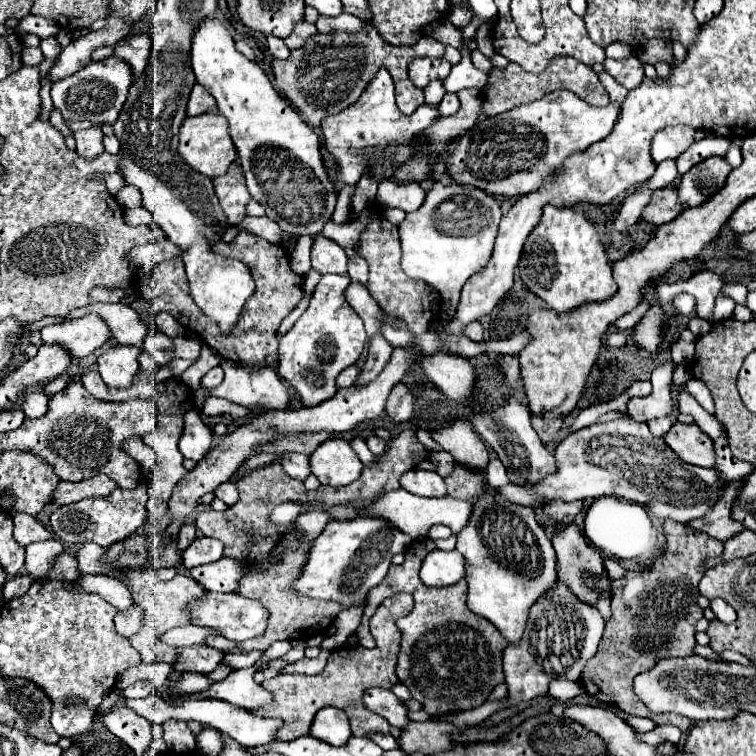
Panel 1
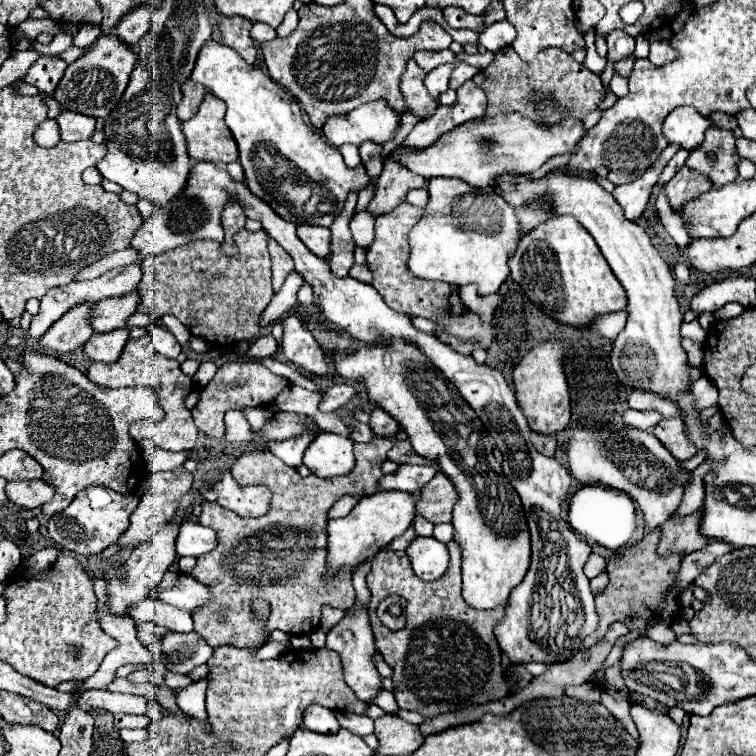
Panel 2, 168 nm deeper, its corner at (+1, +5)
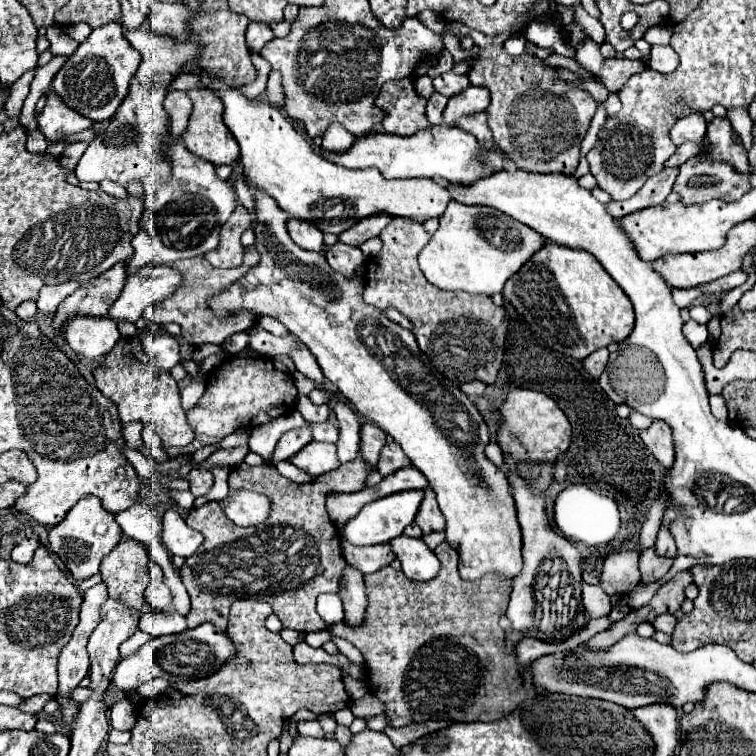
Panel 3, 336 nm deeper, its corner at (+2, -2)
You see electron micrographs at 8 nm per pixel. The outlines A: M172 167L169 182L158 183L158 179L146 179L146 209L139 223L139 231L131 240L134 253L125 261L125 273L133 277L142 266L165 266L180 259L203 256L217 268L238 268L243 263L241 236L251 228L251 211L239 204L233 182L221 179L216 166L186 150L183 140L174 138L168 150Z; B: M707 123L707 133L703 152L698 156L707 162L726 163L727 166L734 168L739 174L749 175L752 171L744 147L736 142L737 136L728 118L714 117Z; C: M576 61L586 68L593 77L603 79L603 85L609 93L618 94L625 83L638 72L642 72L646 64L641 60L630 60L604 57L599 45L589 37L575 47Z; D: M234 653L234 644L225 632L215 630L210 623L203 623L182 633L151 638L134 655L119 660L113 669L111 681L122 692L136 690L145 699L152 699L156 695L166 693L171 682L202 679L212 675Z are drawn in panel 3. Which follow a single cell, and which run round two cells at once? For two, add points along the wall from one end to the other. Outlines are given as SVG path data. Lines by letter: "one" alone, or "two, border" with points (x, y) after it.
A: two, border (239, 204), (219, 230), (219, 243), (211, 251), (202, 255)
B: one
C: one
D: two, border (170, 682), (166, 678), (157, 676), (147, 682), (142, 682), (134, 689)

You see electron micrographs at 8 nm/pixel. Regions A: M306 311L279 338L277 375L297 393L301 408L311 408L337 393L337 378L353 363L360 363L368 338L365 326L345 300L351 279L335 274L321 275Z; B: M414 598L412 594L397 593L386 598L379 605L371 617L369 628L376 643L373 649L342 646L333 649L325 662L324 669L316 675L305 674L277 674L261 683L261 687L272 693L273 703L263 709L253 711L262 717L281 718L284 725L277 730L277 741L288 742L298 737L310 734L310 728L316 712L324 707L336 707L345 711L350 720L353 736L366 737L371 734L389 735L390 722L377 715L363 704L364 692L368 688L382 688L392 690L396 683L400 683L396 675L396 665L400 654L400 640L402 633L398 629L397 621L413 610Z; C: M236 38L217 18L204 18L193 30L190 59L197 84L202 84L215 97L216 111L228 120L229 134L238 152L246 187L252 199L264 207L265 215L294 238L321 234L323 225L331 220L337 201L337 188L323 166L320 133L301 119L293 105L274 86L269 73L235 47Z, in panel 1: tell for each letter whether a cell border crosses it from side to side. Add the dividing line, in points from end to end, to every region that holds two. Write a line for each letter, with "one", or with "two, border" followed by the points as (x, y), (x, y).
A: one
B: one
C: one

